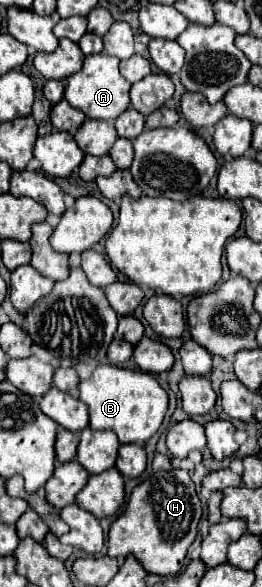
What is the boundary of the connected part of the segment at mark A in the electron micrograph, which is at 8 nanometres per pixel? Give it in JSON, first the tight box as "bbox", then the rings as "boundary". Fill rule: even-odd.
{"bbox":[64,54,130,120],"boundary":[[[92,54],[84,58],[84,66],[80,72],[72,74],[66,78],[66,90],[64,98],[78,108],[80,112],[86,114],[86,118],[96,118],[96,120],[116,120],[128,106],[130,106],[130,82],[118,72],[120,60],[110,56],[110,54]]]}

